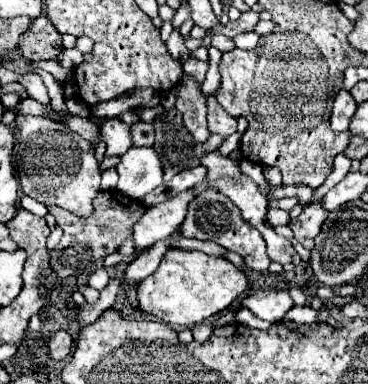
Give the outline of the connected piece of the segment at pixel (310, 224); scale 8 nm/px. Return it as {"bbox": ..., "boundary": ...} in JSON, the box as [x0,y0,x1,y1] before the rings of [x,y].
{"bbox":[289,201,329,249],"boundary":[[[317,201],[317,203],[309,203],[309,205],[305,205],[303,207],[303,213],[297,217],[297,219],[293,219],[293,221],[289,221],[289,227],[291,227],[291,231],[295,233],[295,239],[305,247],[305,249],[313,249],[313,239],[315,239],[315,235],[321,231],[321,225],[323,225],[323,221],[327,219],[327,215],[329,215],[329,211],[327,209],[323,209],[323,203],[321,201]]]}

